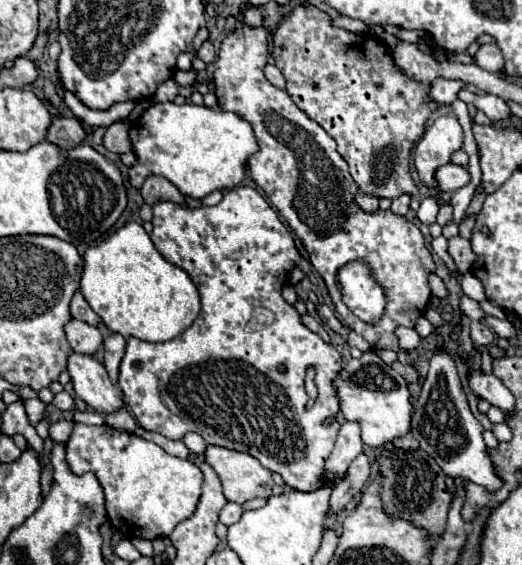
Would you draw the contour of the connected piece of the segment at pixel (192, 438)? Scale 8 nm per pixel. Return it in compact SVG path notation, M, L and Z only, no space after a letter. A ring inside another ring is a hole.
M190 432L190 434L186 434L184 436L184 444L188 446L188 450L190 452L194 452L194 454L204 454L204 450L206 450L206 440L200 436L200 434L194 434L194 432Z

